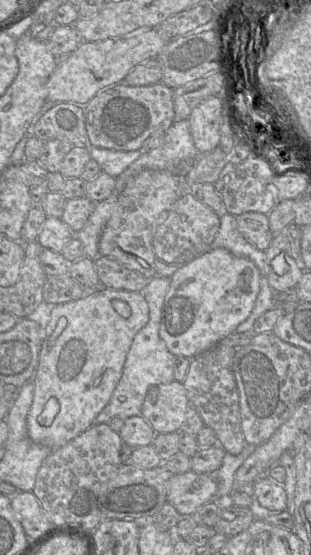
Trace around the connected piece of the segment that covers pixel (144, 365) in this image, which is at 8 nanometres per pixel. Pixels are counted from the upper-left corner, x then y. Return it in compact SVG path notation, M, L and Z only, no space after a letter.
M154 276L141 291L149 307L149 321L134 337L128 351L119 380L107 406L97 415L94 425L108 423L112 418L123 420L141 415L142 405L150 387L159 384L168 384L174 380L174 356L161 339L159 330L163 315L165 296L170 286L170 278Z

